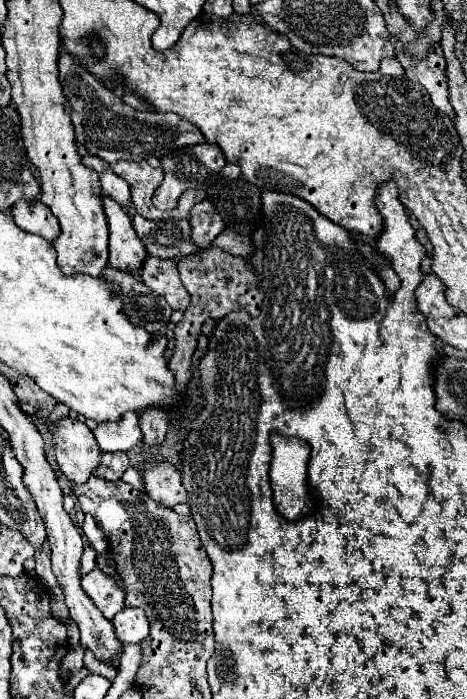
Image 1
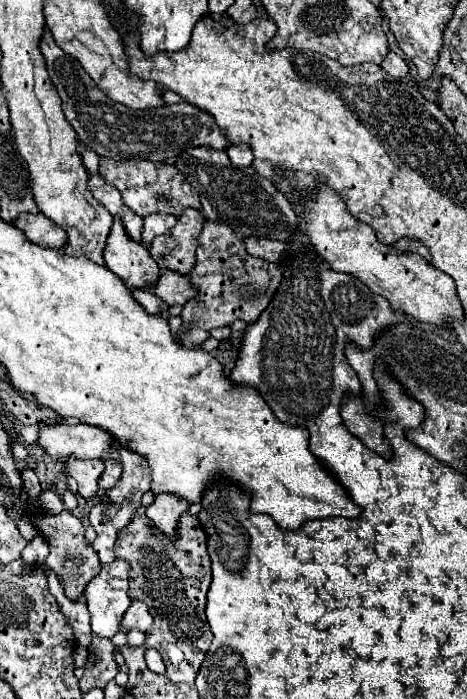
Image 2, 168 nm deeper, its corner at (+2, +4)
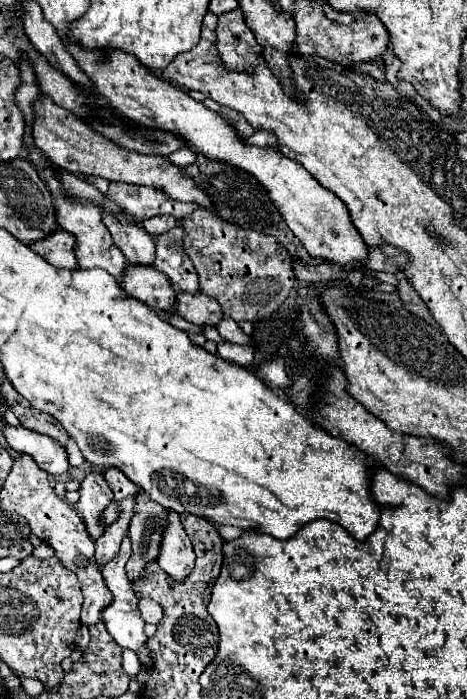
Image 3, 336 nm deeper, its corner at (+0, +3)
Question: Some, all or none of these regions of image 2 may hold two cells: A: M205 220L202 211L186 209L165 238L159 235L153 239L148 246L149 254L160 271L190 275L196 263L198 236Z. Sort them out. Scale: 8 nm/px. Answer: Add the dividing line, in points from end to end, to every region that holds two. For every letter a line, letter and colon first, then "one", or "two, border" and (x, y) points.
A: one

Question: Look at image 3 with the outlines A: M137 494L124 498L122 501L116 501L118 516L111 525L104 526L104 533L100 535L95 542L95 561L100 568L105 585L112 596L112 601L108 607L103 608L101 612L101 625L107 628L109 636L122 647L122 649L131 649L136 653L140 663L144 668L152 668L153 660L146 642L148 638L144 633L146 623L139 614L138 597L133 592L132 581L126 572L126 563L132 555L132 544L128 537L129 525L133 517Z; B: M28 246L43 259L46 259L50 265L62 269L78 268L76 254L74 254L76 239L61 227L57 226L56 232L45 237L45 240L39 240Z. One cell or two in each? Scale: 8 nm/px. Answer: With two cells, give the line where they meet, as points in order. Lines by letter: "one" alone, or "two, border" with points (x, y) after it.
A: two, border (127, 537), (120, 543), (119, 550), (99, 567)
B: one

